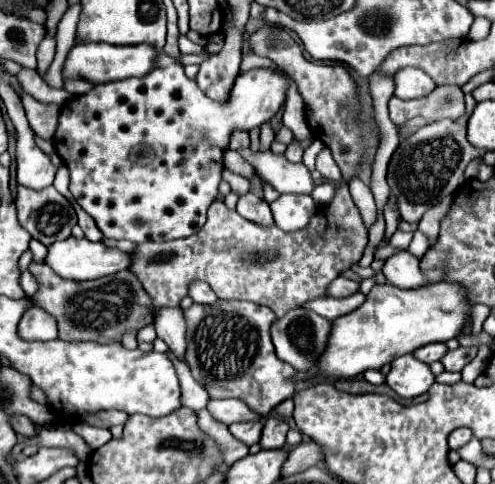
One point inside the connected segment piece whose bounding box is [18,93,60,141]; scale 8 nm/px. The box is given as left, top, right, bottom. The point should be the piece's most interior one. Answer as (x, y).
(40, 116)

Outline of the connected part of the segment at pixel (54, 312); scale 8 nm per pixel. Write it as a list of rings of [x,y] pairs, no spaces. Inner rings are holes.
[[[30,263],[28,269],[38,279],[38,291],[30,299],[56,319],[58,337],[62,341],[122,341],[124,333],[138,329],[138,319],[142,319],[142,307],[150,307],[150,297],[138,283],[136,275],[132,275],[132,271],[128,269],[92,281],[62,279],[46,263]]]

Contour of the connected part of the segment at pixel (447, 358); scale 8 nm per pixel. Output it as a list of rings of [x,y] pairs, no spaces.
[[[458,347],[456,351],[448,351],[440,363],[444,365],[446,371],[462,371],[466,363],[470,363],[476,357],[476,347]]]

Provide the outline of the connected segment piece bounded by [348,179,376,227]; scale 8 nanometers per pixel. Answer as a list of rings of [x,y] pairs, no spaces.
[[[352,179],[348,185],[350,185],[352,199],[354,199],[358,211],[362,213],[364,225],[372,227],[374,221],[376,221],[376,203],[374,203],[374,197],[372,197],[370,187],[366,187],[360,179]]]

